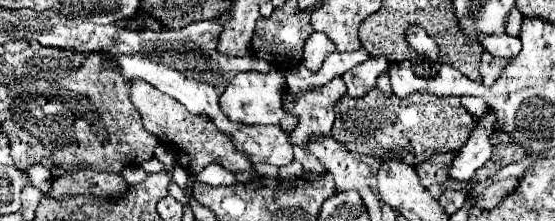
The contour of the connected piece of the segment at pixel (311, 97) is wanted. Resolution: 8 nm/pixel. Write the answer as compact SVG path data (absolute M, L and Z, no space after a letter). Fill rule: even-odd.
M333 77L323 87L307 89L293 99L289 99L289 91L285 89L283 95L283 107L289 107L291 113L299 115L299 125L293 133L289 133L289 139L293 145L305 147L305 143L311 137L317 135L329 135L335 119L335 103L345 95L345 83L341 77Z

